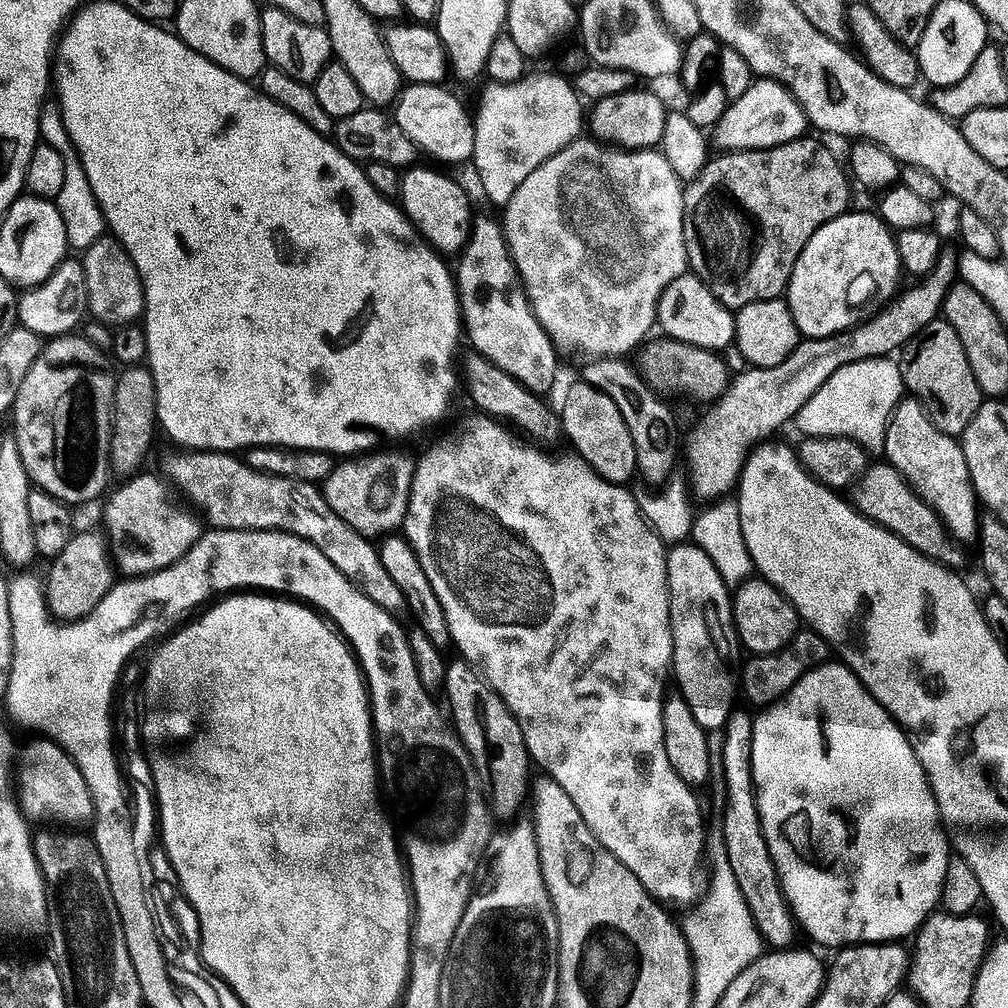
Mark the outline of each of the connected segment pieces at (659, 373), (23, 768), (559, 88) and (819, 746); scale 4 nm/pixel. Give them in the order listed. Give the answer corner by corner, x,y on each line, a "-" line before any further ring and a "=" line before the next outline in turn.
653,339
639,349
638,372
644,383
657,394
681,392
692,400
708,400
707,402
719,400
733,378
733,373
728,372
725,357
719,352
702,350
698,346
690,346
677,340
659,339
=
36,738
19,757
18,808
29,821
45,820
48,826
91,825
96,818
94,798
90,786
86,786
86,778
82,778
82,770
78,770
72,758
47,738
=
528,74
512,84
488,84
480,109
474,112
476,141
472,160
490,203
508,205
510,198
518,194
518,186
538,166
581,139
583,132
580,131
586,128
586,104
573,83
560,76
=
829,662
804,675
777,704
765,708
755,717
752,769
756,783
756,801
762,818
762,830
776,863
784,896
801,929
804,928
820,944
831,950
843,950
853,944
887,944
915,937
920,927
941,907
942,886
950,859
950,837
940,819
940,807
928,775
924,773
918,754
912,749
908,735
883,706
866,690
862,681
842,662

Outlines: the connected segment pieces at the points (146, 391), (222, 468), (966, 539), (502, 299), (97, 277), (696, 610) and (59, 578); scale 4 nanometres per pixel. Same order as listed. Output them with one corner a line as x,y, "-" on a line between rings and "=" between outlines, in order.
146,366
124,368
117,375
115,406
112,411
111,466
113,473
121,479
137,475
149,452
154,436
158,434
157,384
=
176,450
173,453
173,456
168,456
164,460
165,473
163,472
163,475
173,489
181,488
197,504
195,507
199,509
203,519
213,529
221,532
285,532
302,538
313,544
318,550
322,550
322,554
326,554
326,558
330,558
330,562
334,562
334,570
338,570
355,588
362,594
366,594
366,598
370,598
370,602
382,606
382,610
393,614
405,611
406,605
402,590
390,578
389,571
384,567
379,547
367,536
358,534
358,530
354,530
354,526
342,522
342,518
338,518
338,514
334,514
334,510
330,510
323,491
317,485
259,472
252,469
236,454
193,452
191,450
=
915,398
901,400
892,412
882,456
940,515
950,535
964,546
977,543
982,505
972,485
970,466
966,466
963,443
957,437
942,434
=
477,215
472,221
472,232
468,236
468,244
463,252
459,253
459,260
460,265
455,265
454,268
456,291
460,294
463,327
467,331
469,328
473,338
480,340
476,344
475,351
485,356
489,362
499,361
496,359
500,356
500,340
496,336
504,336
504,356
508,359
506,362
503,361
504,371
510,373
518,383
528,386
533,383
532,376
538,375
541,368
544,371
545,382
554,383
556,375
560,372
560,364
556,361
558,352
552,341
544,335
538,318
532,313
532,308
528,304
528,297
524,294
524,285
516,275
516,263
508,249
508,239
504,237
503,223
497,217
495,220
492,216
=
103,236
82,256
86,270
89,315
111,328
137,323
144,315
145,288
129,252
113,236
=
685,542
675,545
668,554
668,585
672,603
672,633
674,634
674,680
680,683
679,695
690,706
694,718
711,734
723,733
730,714
737,707
738,685
742,680
742,645
736,633
736,619
732,617
733,593
722,582
722,574
706,558
697,544
=
77,531
72,537
70,546
66,546
66,550
62,550
62,554
54,557
51,564
52,569
48,572
48,580
46,576
48,610
53,617
64,622
84,620
104,601
106,594
110,594
110,590
115,588
118,583
118,569
114,563
113,553
110,551
110,541
103,531

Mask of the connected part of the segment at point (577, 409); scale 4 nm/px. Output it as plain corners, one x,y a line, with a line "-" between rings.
577,382
565,394
564,409
560,408
558,413
563,424
563,435
576,447
573,448
575,455
582,457
603,480
628,486
632,479
637,479
638,456
630,429
618,406
614,406
602,390
594,390
594,386

